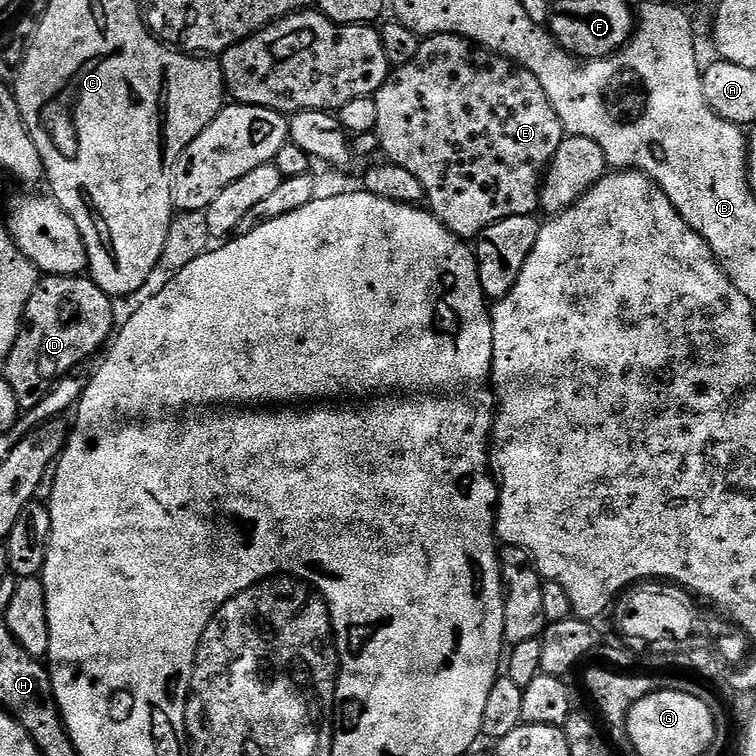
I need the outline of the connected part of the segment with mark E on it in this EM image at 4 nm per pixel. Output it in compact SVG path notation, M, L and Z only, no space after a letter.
M442 32L439 36L429 36L421 39L418 46L418 54L406 62L406 66L392 68L389 71L386 82L376 92L374 97L378 106L378 122L375 134L380 140L380 152L391 163L402 166L402 170L410 170L418 182L424 187L424 200L433 216L445 224L447 228L458 237L475 238L486 226L498 222L502 218L514 218L515 216L531 216L540 208L540 185L542 177L549 164L552 163L554 154L566 135L558 114L554 114L554 106L550 106L550 98L546 98L546 90L542 90L542 82L530 74L520 64L515 64L505 56L498 56L495 52L472 43L464 36L458 36L455 32Z

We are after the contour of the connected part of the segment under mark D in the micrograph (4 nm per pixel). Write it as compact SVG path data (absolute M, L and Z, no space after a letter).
M84 274L79 276L45 275L37 283L24 308L24 319L18 338L10 350L8 360L2 366L2 379L10 386L10 390L14 390L14 398L18 398L21 409L27 410L38 406L38 402L42 402L42 398L52 389L56 381L61 380L63 376L75 373L76 367L91 352L98 351L100 347L103 349L109 343L114 332L112 304L114 304L113 297L107 296L92 279Z

